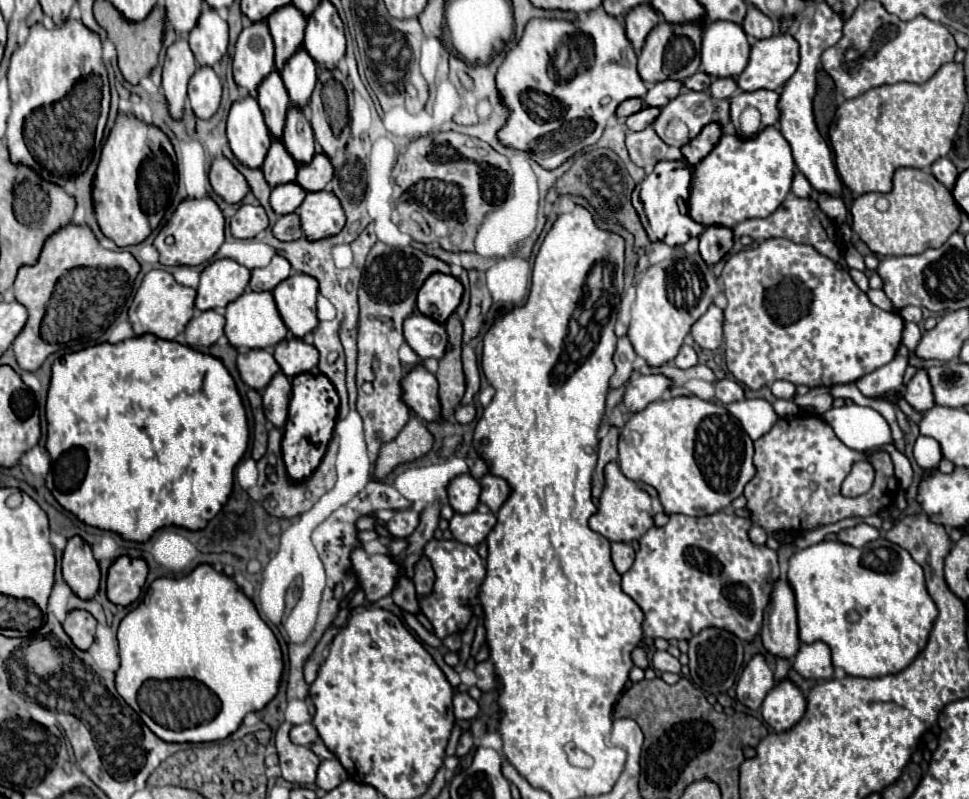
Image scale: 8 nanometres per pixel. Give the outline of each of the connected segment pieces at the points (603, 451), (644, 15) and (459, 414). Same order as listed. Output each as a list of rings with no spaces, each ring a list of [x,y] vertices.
[[[611,425],[609,431],[607,431],[607,435],[599,443],[599,461],[597,461],[595,473],[601,479],[601,483],[603,483],[603,467],[609,461],[617,461],[617,439],[619,439],[619,429]]]
[[[641,3],[637,7],[633,7],[627,15],[625,15],[625,29],[627,29],[627,37],[633,43],[635,51],[641,51],[643,47],[643,39],[649,35],[649,31],[661,21],[659,13],[649,5],[649,3]]]
[[[459,405],[457,409],[455,409],[455,419],[459,421],[459,423],[471,423],[473,419],[475,419],[475,405]]]

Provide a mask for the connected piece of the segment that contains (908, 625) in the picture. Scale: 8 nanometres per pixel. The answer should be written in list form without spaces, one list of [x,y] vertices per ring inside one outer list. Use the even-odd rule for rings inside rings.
[[[887,539],[861,549],[839,541],[815,543],[789,559],[787,579],[797,599],[799,639],[803,643],[827,643],[833,653],[833,665],[841,667],[847,675],[885,677],[903,671],[925,649],[933,621],[937,619],[937,607],[927,593],[921,565],[903,547]]]

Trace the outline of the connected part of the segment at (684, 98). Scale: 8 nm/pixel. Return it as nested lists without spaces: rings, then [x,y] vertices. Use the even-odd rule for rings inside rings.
[[[683,89],[675,99],[671,99],[663,109],[661,115],[653,121],[653,129],[657,135],[673,147],[687,145],[699,131],[715,119],[715,105],[713,97],[705,91],[691,91]],[[703,105],[707,109],[705,115],[697,117],[695,109]]]

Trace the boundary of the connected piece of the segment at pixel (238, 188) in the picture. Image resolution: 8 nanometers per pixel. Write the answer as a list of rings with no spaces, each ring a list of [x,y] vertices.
[[[227,157],[213,159],[209,179],[215,193],[219,193],[227,203],[239,203],[249,191],[247,179],[233,167]]]

